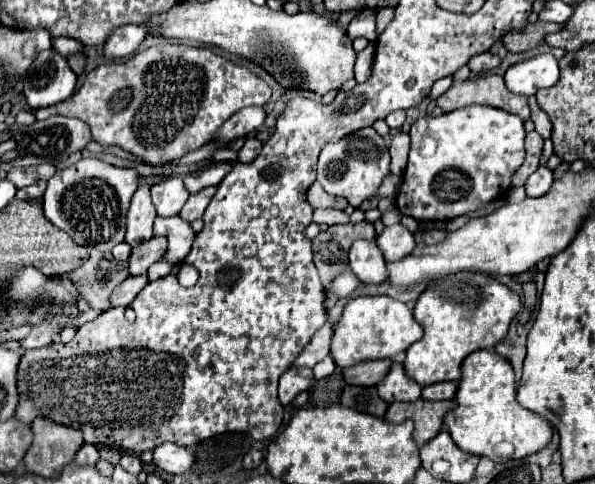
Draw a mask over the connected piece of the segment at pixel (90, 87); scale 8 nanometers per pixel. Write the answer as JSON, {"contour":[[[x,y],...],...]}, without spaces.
{"contour":[[[159,36],[159,44],[151,46],[143,52],[137,52],[133,58],[125,62],[109,62],[101,64],[85,76],[83,86],[63,104],[47,106],[35,112],[37,120],[47,120],[51,114],[65,114],[83,120],[91,128],[93,142],[101,146],[119,146],[147,164],[161,166],[171,160],[179,160],[185,154],[205,146],[215,140],[217,130],[223,126],[227,118],[231,118],[237,110],[247,106],[267,104],[271,98],[271,88],[265,80],[255,76],[249,68],[233,64],[209,48],[195,48],[178,44],[175,39]]]}

